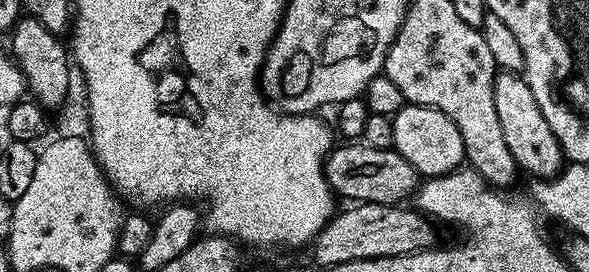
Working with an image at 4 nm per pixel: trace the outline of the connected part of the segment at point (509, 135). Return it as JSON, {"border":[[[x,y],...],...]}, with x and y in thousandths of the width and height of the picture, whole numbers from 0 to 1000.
{"border":[[[847,261],[839,283],[839,357],[849,478],[856,478],[856,522],[862,522],[862,551],[869,551],[869,581],[876,581],[881,621],[888,636],[920,647],[913,654],[946,647],[958,614],[954,540],[944,493],[937,493],[937,463],[930,463],[924,419],[917,419],[910,346],[903,346],[891,276],[878,261]]]}

